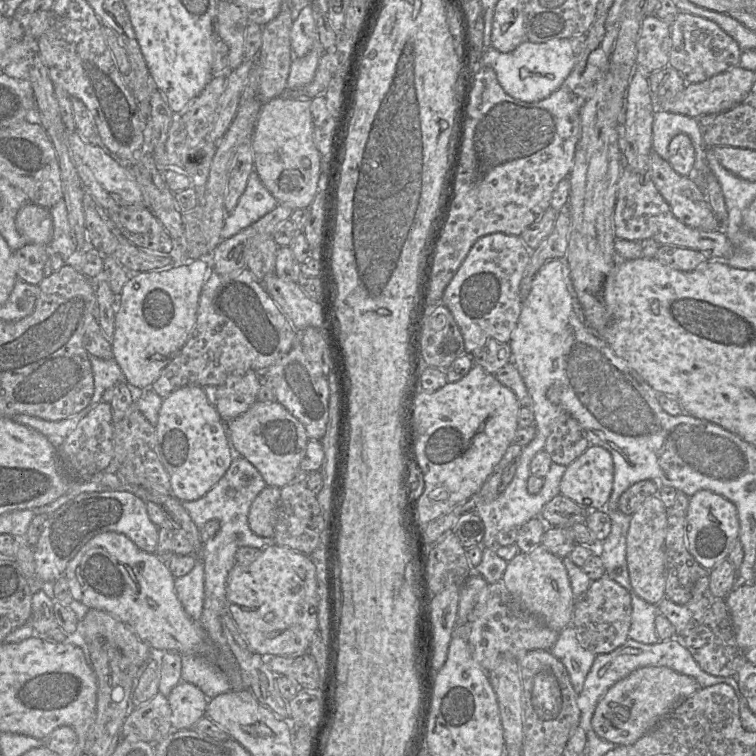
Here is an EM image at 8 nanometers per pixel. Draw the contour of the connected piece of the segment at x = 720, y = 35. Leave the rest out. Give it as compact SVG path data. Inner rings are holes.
M679 12L671 26L671 49L669 66L676 69L687 83L699 83L738 66L742 50L738 43L716 23L700 16Z

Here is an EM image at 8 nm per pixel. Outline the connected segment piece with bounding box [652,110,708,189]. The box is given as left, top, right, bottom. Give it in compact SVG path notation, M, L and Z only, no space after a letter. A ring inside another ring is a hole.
M656 110L652 125L652 149L662 159L668 161L669 144L673 137L678 134L688 135L695 149L695 164L692 178L699 186L705 189L708 165L702 129L704 130L705 127L700 126L696 118L664 110Z

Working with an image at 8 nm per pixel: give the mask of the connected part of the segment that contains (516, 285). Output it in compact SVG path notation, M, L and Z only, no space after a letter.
M496 232L474 243L442 297L461 330L465 354L471 355L489 339L510 342L523 305L520 282L529 261L530 250L519 236Z

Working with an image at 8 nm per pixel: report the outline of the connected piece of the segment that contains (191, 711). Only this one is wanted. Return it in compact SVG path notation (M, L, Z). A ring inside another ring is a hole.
M181 681L167 696L173 730L188 730L205 716L208 698L194 684Z

